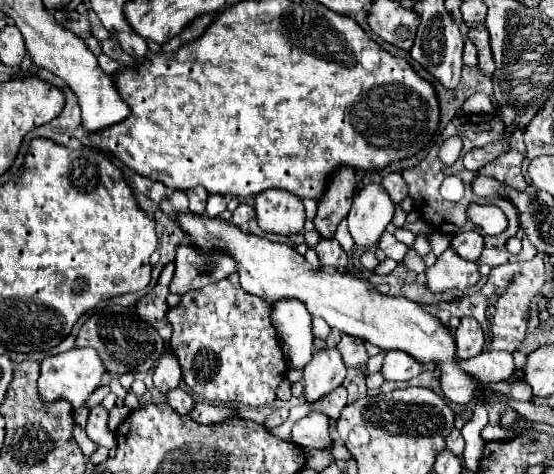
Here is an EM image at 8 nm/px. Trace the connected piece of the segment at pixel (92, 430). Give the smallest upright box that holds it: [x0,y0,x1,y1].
[86,406,116,448]

